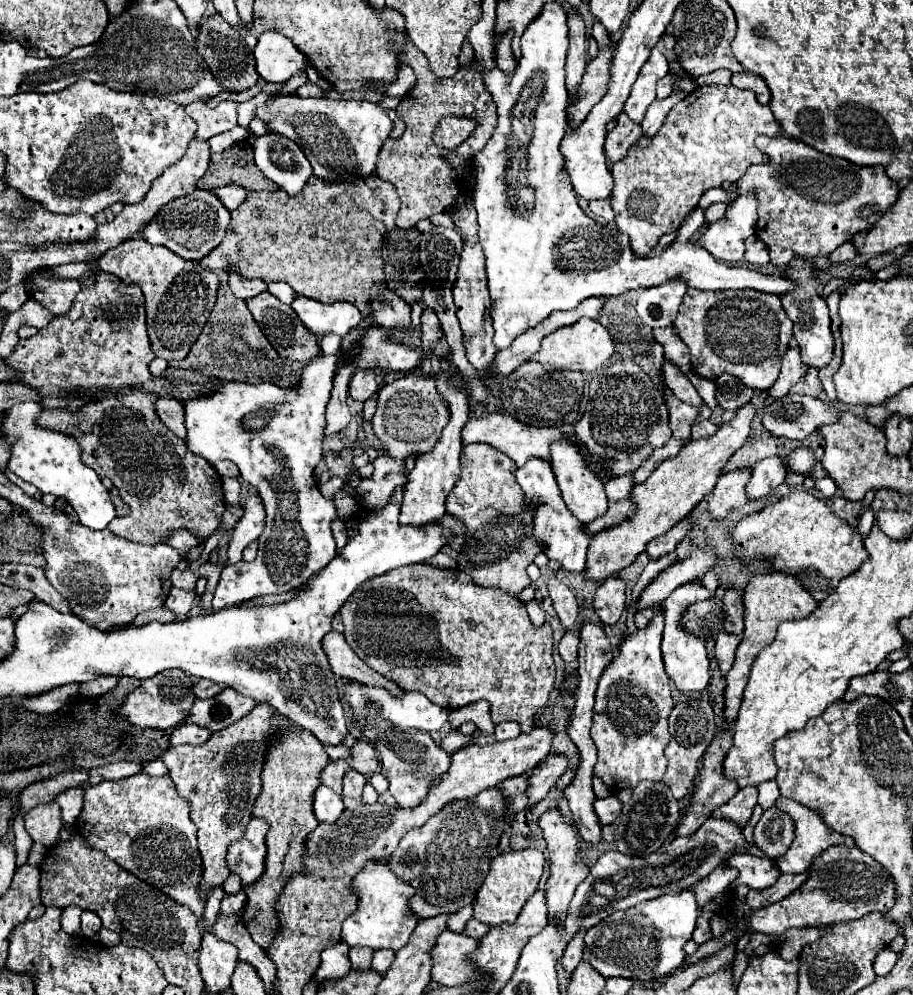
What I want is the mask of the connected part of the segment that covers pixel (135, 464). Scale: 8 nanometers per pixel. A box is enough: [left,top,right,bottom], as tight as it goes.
[39,391,225,545]

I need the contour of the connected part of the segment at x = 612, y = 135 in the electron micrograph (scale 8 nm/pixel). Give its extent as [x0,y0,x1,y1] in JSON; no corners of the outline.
[605,111,641,161]

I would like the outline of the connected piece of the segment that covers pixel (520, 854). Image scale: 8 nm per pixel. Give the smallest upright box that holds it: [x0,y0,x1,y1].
[473,849,545,927]

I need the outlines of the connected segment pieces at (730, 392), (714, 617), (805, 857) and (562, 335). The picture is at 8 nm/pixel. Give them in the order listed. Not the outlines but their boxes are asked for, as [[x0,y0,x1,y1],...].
[[715,373,753,411],[681,593,725,639],[775,797,855,873],[531,319,615,371]]

